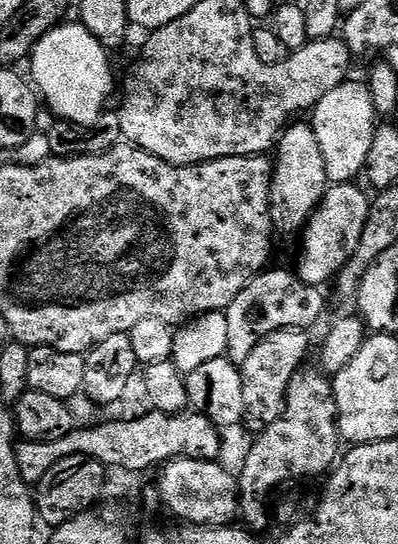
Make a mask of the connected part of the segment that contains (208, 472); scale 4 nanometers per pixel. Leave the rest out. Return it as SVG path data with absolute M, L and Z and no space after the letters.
M180 458L167 460L157 473L156 491L161 503L174 516L186 520L187 525L200 528L225 528L239 519L238 477L218 460Z

